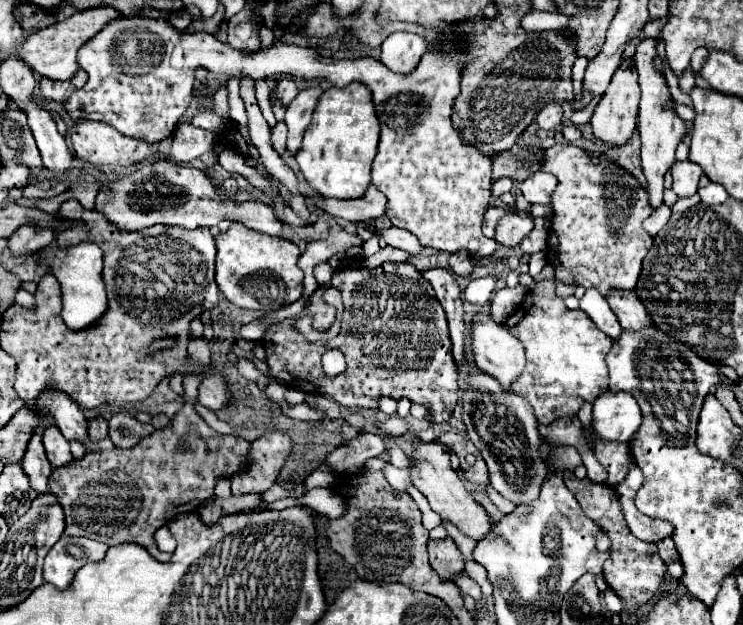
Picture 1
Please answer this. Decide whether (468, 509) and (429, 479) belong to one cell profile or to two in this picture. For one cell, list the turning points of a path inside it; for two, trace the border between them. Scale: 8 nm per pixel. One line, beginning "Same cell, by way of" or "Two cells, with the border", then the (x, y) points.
Same cell, by way of (451, 499)

